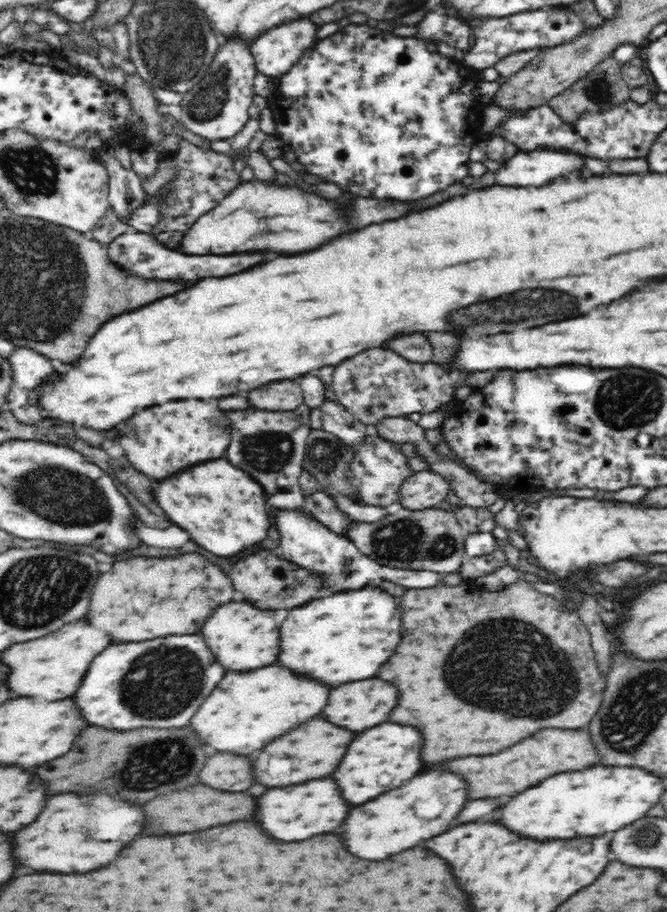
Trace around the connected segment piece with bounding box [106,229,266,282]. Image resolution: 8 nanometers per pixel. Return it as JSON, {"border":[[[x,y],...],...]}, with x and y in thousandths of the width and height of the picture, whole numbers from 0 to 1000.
{"border":[[[186,251],[183,257],[171,260],[171,263],[159,270],[159,276],[165,286],[171,286],[177,293],[192,296],[198,302],[210,305],[237,305],[237,307],[276,307],[291,309],[312,303],[345,303],[366,298],[375,292],[390,289],[399,279],[381,276],[381,279],[342,279],[342,281],[279,281],[270,276],[247,271],[234,263],[234,259],[225,255],[204,254]]]}

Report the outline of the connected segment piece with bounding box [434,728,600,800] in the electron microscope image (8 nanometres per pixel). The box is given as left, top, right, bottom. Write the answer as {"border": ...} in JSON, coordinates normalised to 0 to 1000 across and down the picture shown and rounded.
{"border":[[[816,798],[795,809],[786,809],[783,814],[738,827],[738,829],[702,829],[702,831],[684,831],[669,833],[660,838],[651,838],[651,842],[663,842],[672,846],[681,846],[693,851],[702,860],[702,875],[747,875],[747,873],[768,873],[780,866],[789,866],[792,862],[804,862],[804,857],[846,846],[846,844],[873,844],[876,840],[897,838],[897,827],[888,818],[885,805],[873,800],[825,800]]]}

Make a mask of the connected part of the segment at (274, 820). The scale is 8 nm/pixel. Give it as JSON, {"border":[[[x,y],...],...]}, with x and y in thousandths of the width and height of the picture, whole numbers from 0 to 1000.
{"border":[[[483,853],[483,855],[465,855],[432,864],[399,866],[387,875],[381,901],[411,921],[444,923],[444,921],[468,919],[474,914],[489,914],[504,910],[519,897],[519,890],[522,890],[522,884],[510,875],[504,857],[498,857],[495,853]]]}

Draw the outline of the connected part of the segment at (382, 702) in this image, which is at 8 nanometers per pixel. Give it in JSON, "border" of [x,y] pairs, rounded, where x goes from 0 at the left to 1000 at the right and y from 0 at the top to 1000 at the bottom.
{"border":[[[552,743],[543,748],[525,748],[525,750],[513,750],[507,754],[498,754],[492,772],[486,774],[483,783],[492,792],[498,792],[510,798],[540,803],[546,798],[558,798],[570,792],[579,792],[585,779],[594,774],[594,765],[597,765],[597,761],[588,750],[573,748],[567,743]]]}

